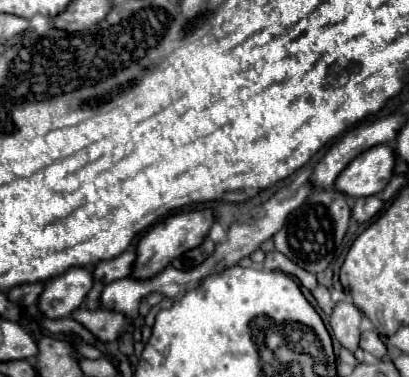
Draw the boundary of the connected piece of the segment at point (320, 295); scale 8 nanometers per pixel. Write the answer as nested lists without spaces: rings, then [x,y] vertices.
[[[317,285],[317,287],[313,289],[313,297],[315,297],[317,305],[323,309],[323,313],[325,313],[325,315],[331,315],[331,309],[335,307],[335,303],[331,301],[329,289],[327,289],[327,287],[323,287],[323,285]]]

